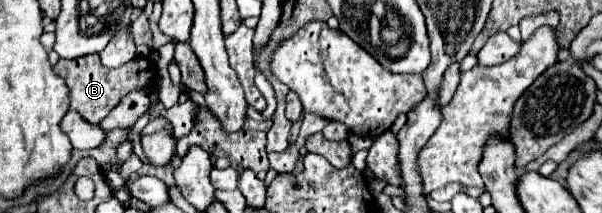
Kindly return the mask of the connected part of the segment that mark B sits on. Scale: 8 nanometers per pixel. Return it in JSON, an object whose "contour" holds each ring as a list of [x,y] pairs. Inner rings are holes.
{"contour":[[[91,54],[79,60],[59,60],[53,70],[67,82],[71,90],[71,110],[79,112],[83,120],[87,120],[89,124],[99,124],[129,92],[139,90],[149,94],[155,88],[155,80],[159,78],[157,66],[149,56],[137,56],[121,68],[111,70],[101,64],[97,54]]]}

